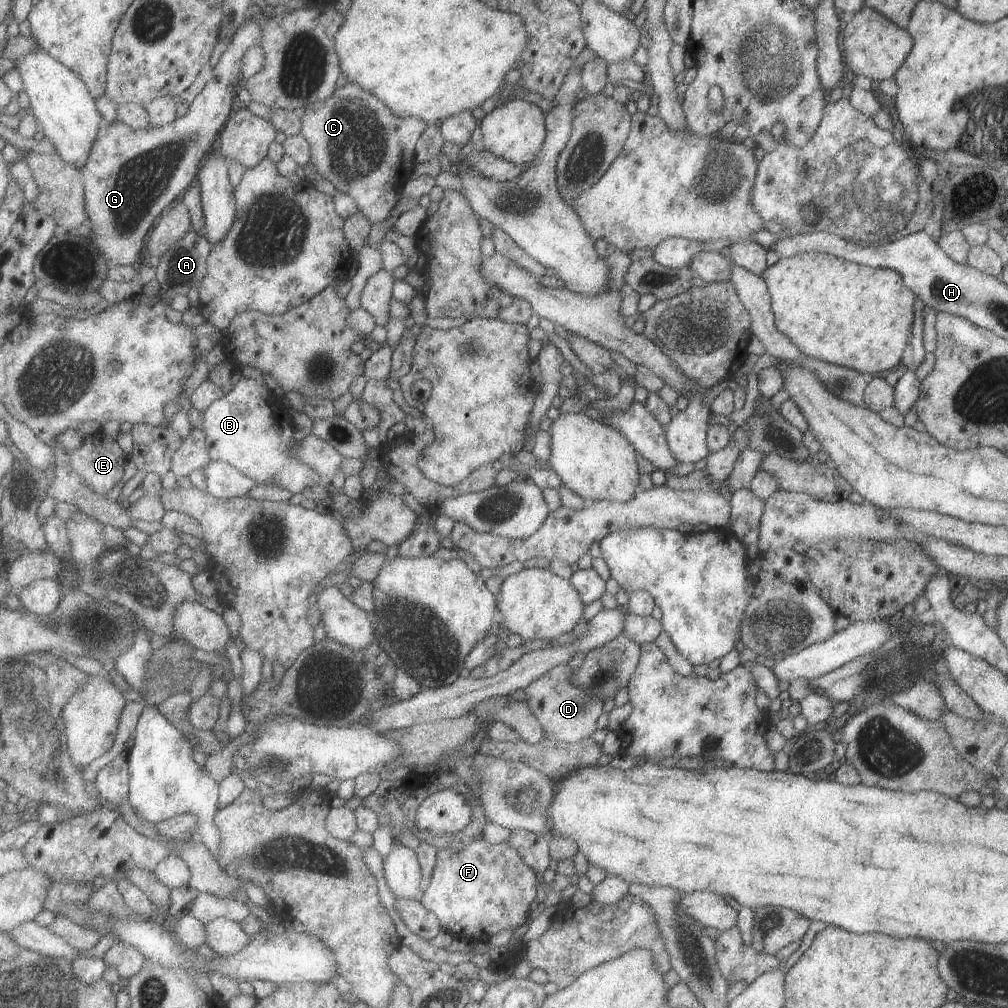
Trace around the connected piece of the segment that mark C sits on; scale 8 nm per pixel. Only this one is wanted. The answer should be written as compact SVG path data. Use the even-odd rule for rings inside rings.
M359 83L339 86L337 92L303 109L302 133L312 148L312 168L341 193L357 201L360 212L373 224L385 222L397 206L401 189L416 163L419 139L430 123L422 118L401 118Z

